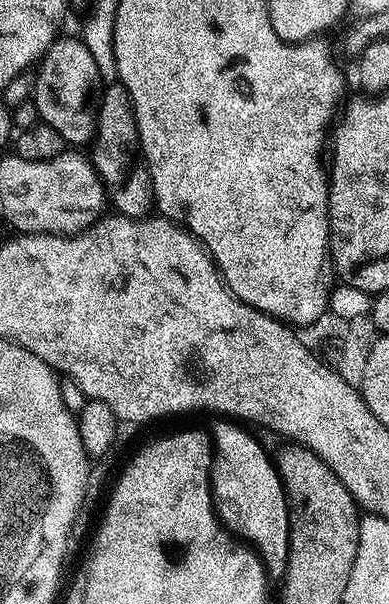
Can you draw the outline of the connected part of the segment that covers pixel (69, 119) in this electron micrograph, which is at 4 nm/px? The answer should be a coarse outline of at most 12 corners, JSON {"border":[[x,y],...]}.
{"border":[[79,37],[54,39],[31,98],[66,144],[97,128],[102,77]]}

